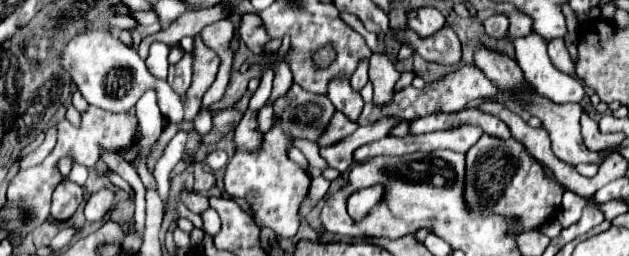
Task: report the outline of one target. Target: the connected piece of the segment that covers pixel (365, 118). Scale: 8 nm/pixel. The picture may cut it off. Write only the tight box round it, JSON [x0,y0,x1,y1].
[359,65,499,125]

